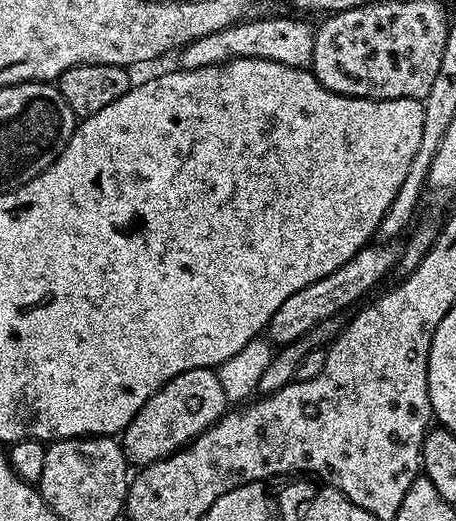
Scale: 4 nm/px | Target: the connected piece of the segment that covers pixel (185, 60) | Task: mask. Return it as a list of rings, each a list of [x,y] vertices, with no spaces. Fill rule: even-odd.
[[[265,17],[237,23],[213,35],[202,37],[193,43],[187,43],[178,52],[179,66],[185,71],[202,69],[219,63],[229,63],[232,59],[265,59],[278,61],[282,65],[307,68],[312,61],[314,41],[313,28],[299,23],[296,19],[272,19]]]

